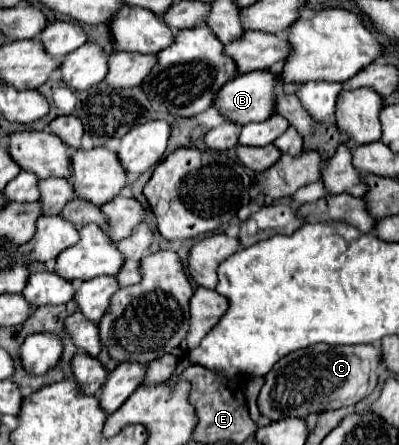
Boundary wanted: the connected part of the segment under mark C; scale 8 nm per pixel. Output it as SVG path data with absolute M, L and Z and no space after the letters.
M314 345L302 351L294 351L282 357L266 375L266 383L258 395L260 415L268 421L280 421L288 417L306 417L310 413L322 413L356 405L370 395L378 383L378 347L374 345L350 345L330 347Z

